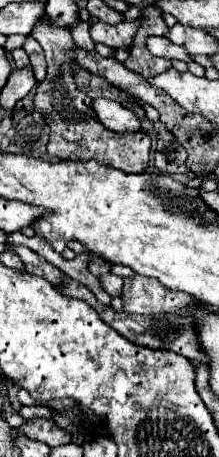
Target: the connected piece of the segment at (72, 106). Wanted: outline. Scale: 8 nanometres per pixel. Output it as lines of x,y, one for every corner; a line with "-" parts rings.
45,17
33,27
33,37
45,49
47,59
47,77
37,85
35,93
35,109
41,111
49,123
51,139
47,145
47,153
57,159
97,159
105,165
121,169
125,173
143,173
149,163
151,139
147,133
115,133
105,129
99,119
93,115
93,99
81,93
75,87
73,75
67,65
75,61
75,43
67,27
55,27
45,21

